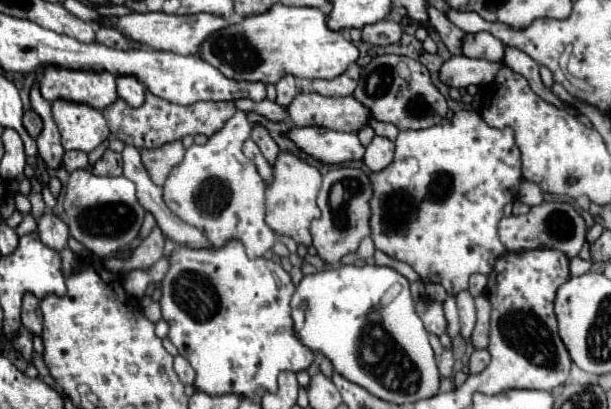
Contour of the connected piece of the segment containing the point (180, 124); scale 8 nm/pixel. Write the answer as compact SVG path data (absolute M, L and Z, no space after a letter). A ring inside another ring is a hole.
M149 91L145 93L145 103L139 109L133 109L127 103L123 103L123 99L117 99L113 105L105 107L103 111L111 133L117 139L121 139L125 145L133 145L137 149L155 149L165 143L177 141L185 135L203 133L209 137L215 131L219 131L219 127L223 127L223 123L227 123L227 119L231 119L235 113L237 113L237 107L233 101L219 101L219 103L199 101L199 103L183 107L183 105L169 103L161 97L155 97Z

